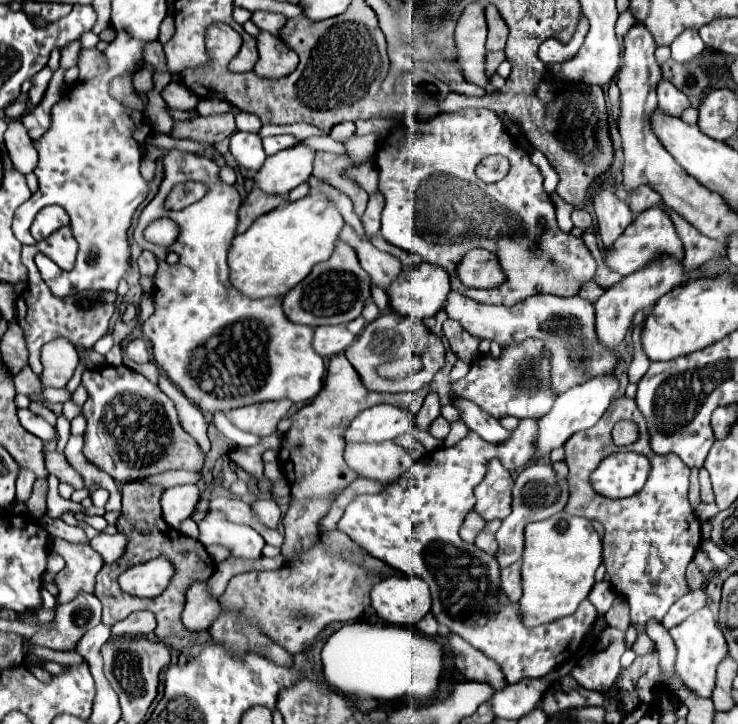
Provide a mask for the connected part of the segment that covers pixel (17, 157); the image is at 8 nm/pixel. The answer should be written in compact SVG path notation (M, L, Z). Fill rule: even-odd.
M21 120L9 122L9 128L5 132L5 146L19 172L23 174L33 172L33 168L37 166L37 150L33 146L33 140L27 134L27 128L21 124Z

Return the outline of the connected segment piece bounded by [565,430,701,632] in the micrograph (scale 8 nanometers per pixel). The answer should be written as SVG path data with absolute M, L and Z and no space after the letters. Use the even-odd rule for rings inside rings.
M639 430L639 438L637 438L637 454L649 456L651 462L651 472L649 472L649 480L645 484L645 488L639 492L639 496L631 496L631 498L623 498L623 500L611 500L611 498L603 498L597 496L589 486L589 474L597 468L597 464L609 456L611 452L617 452L619 448L613 444L611 438L603 438L603 436L571 436L565 444L565 452L567 452L567 466L569 466L569 502L565 506L567 514L575 514L575 516L583 516L589 520L597 520L605 526L605 544L603 544L603 562L607 566L607 574L611 578L611 584L615 586L615 590L619 594L623 594L631 606L631 622L637 626L639 632L645 630L645 622L655 618L655 620L663 620L663 616L667 614L667 610L689 592L687 588L687 580L685 580L685 568L687 564L693 560L699 544L701 544L701 524L695 518L691 504L687 500L687 488L689 488L689 468L673 454L669 456L657 456L651 452L649 448L649 436L647 430Z

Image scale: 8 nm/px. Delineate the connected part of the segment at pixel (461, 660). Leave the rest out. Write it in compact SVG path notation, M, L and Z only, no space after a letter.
M449 634L447 642L449 652L455 658L455 668L469 680L479 680L479 682L489 682L493 688L505 686L505 676L501 674L499 664L489 660L483 652L461 640L459 636Z

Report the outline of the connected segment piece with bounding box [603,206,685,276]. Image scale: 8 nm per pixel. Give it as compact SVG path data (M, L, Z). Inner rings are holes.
M659 206L641 212L633 220L633 224L629 224L629 228L625 228L625 232L619 236L619 240L613 242L613 246L603 246L603 258L605 258L607 268L611 268L613 272L619 272L621 276L627 276L627 274L643 268L645 264L649 264L651 260L655 260L659 256L675 256L677 260L681 260L683 254L685 254L685 250L675 232L675 226L667 218L667 214L661 212Z

